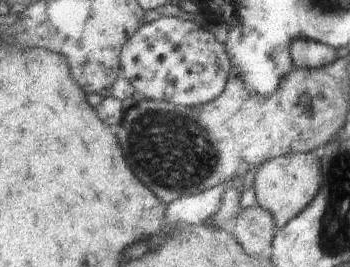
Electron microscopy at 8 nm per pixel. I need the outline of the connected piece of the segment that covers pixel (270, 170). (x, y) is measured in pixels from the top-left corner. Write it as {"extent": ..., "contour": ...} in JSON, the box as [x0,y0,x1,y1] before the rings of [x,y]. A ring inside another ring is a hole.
{"extent":[254,152,322,229],"contour":[[[289,152],[280,156],[269,158],[261,164],[255,172],[254,188],[256,204],[267,210],[274,219],[277,229],[282,228],[289,220],[292,220],[303,208],[310,204],[316,196],[322,182],[319,159],[312,152]]]}

